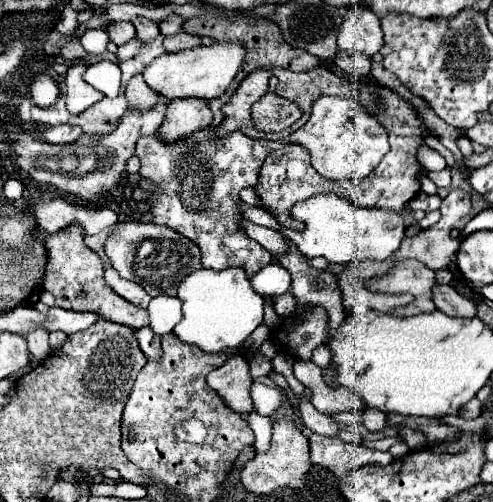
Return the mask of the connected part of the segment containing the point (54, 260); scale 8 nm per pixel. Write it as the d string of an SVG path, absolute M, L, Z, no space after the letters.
M72 225L64 229L64 233L54 233L44 239L44 245L48 249L48 263L46 263L46 275L42 281L42 287L50 291L56 297L56 305L68 311L90 311L100 315L106 321L128 325L134 329L146 327L150 323L146 309L140 309L120 295L116 295L110 285L104 281L104 267L102 259L90 251L82 239L80 227Z

